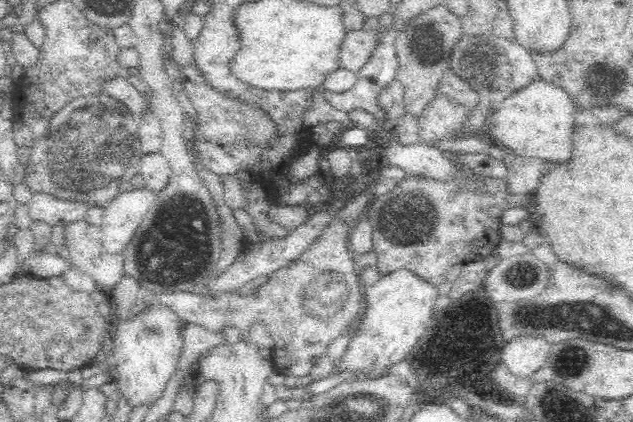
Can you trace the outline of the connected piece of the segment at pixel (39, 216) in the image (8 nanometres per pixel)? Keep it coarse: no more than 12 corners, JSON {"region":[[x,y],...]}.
{"region":[[34,194],[27,210],[32,222],[51,228],[79,222],[83,203]]}

